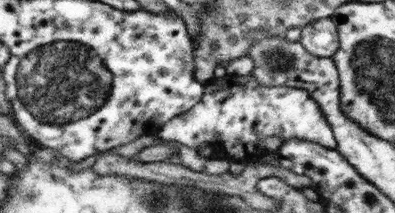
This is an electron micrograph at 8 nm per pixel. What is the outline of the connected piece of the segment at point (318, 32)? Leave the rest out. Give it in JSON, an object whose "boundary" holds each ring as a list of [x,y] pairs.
{"boundary":[[[331,17],[314,20],[301,30],[302,36],[299,42],[310,54],[320,58],[331,58],[338,50],[338,32]]]}

